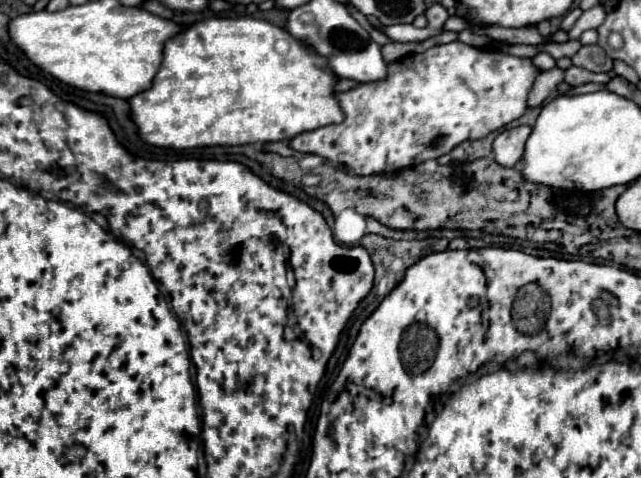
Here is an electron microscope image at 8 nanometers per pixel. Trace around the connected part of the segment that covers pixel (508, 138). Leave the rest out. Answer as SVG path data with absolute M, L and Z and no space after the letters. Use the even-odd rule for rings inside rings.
M518 126L500 132L492 144L494 160L500 166L514 166L524 154L524 142L530 136L530 132L532 132L530 126Z

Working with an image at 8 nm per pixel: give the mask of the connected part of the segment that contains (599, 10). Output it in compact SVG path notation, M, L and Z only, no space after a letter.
M594 6L590 10L584 10L584 14L578 18L578 22L572 26L572 30L568 32L568 38L570 40L578 40L580 34L584 30L590 30L590 28L598 28L606 18L606 12L604 12L604 6Z

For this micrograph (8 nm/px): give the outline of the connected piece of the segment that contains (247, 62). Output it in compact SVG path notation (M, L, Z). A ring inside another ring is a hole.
M240 15L234 18L206 18L200 20L188 28L184 28L182 32L178 32L176 36L172 36L170 40L166 40L164 44L164 58L162 58L162 66L158 70L158 74L152 80L152 86L144 92L138 92L136 96L132 96L128 100L130 104L130 118L134 120L134 124L138 126L138 136L142 142L158 146L158 148L176 148L176 150L186 150L186 148L198 148L198 146L240 146L240 144L254 144L254 142L278 142L278 140L288 140L294 138L300 132L308 132L308 130L316 130L334 122L342 122L344 120L344 112L338 106L338 100L334 98L334 84L336 84L336 76L332 76L326 70L326 58L314 54L312 48L304 46L302 42L298 42L296 38L292 38L284 28L276 28L266 20L254 18L251 15ZM280 42L286 42L286 52L280 50Z

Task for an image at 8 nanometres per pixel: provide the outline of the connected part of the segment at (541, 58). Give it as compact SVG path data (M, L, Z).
M538 52L534 58L532 58L532 64L538 68L538 70L550 70L556 66L556 60L548 54L548 52Z

